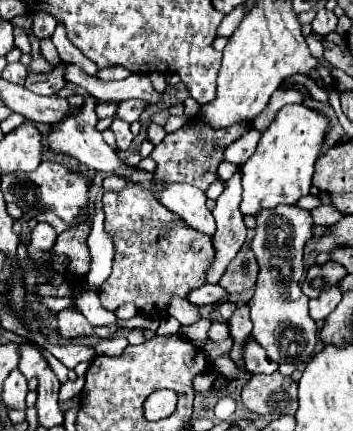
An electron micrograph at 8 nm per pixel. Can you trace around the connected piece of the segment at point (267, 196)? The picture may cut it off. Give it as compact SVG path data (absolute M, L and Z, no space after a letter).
M303 105L283 107L269 129L263 133L255 155L241 167L243 185L243 215L257 215L263 209L273 209L281 203L295 205L303 195L309 195L313 165L323 147L327 117Z

